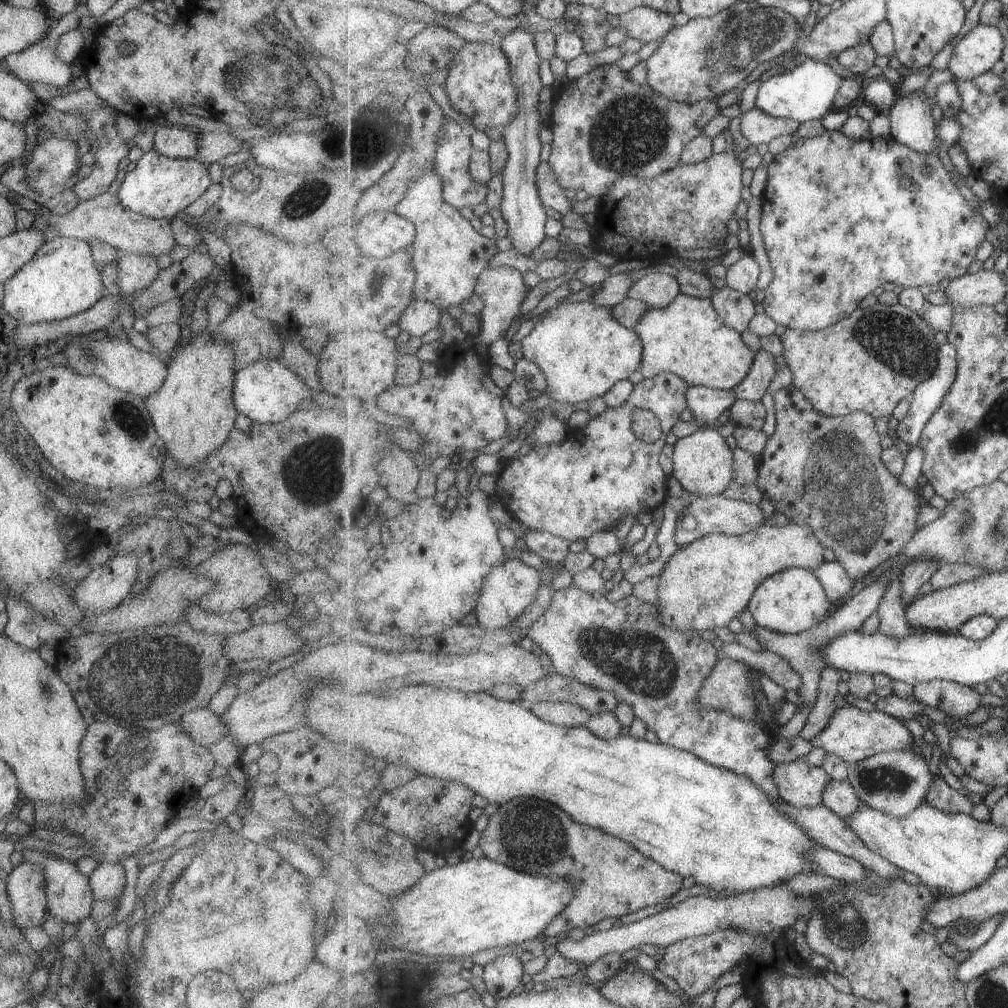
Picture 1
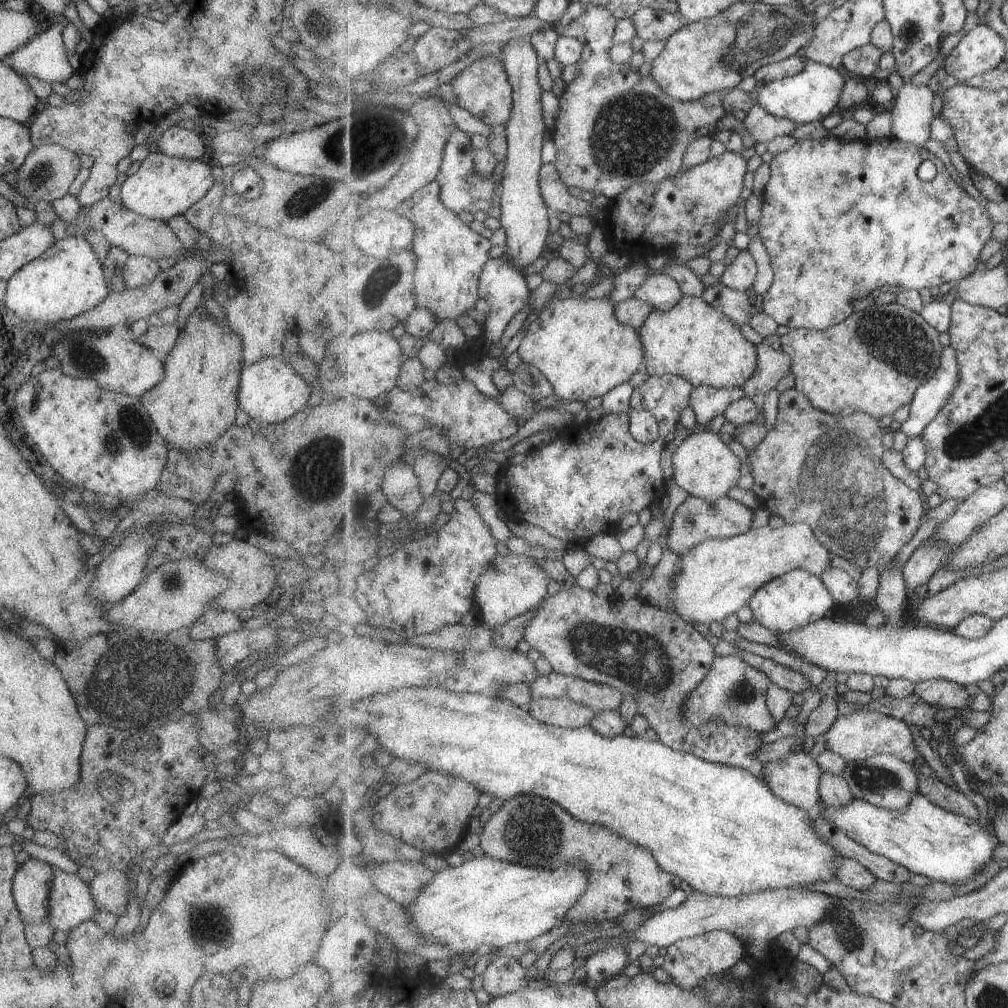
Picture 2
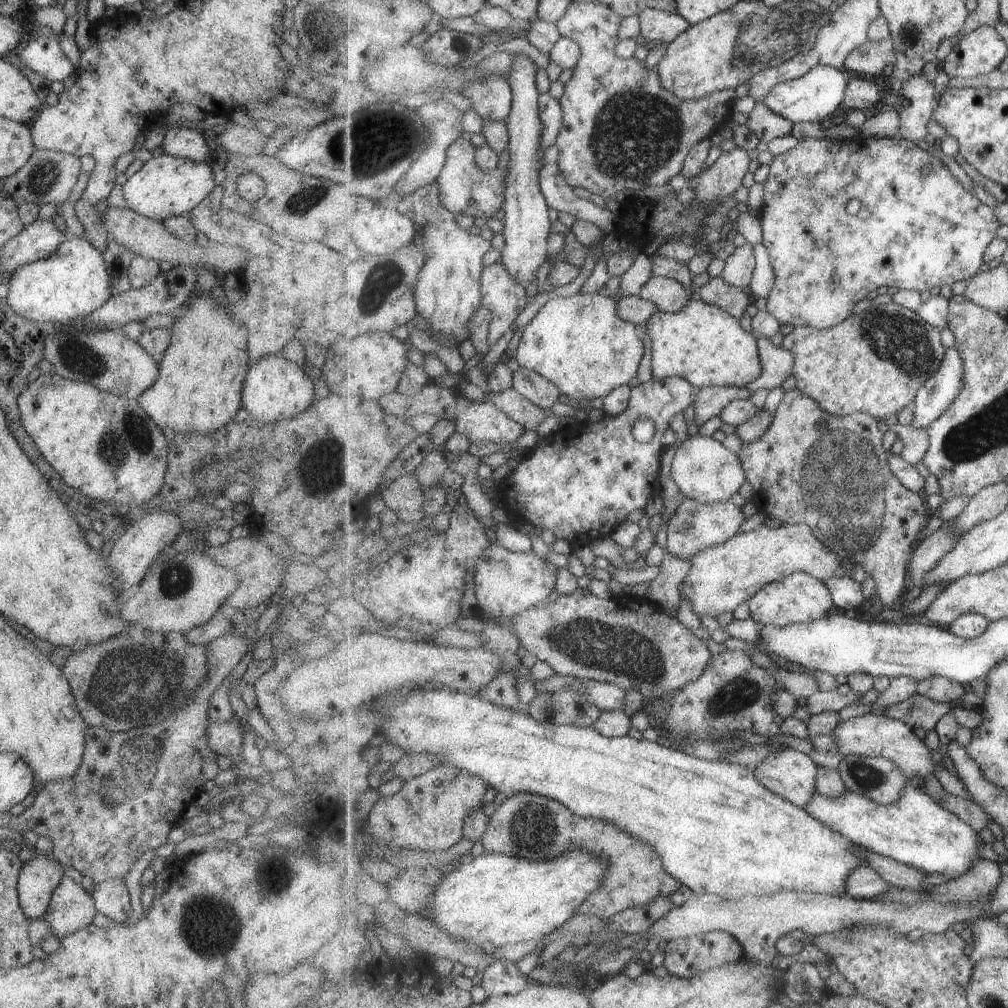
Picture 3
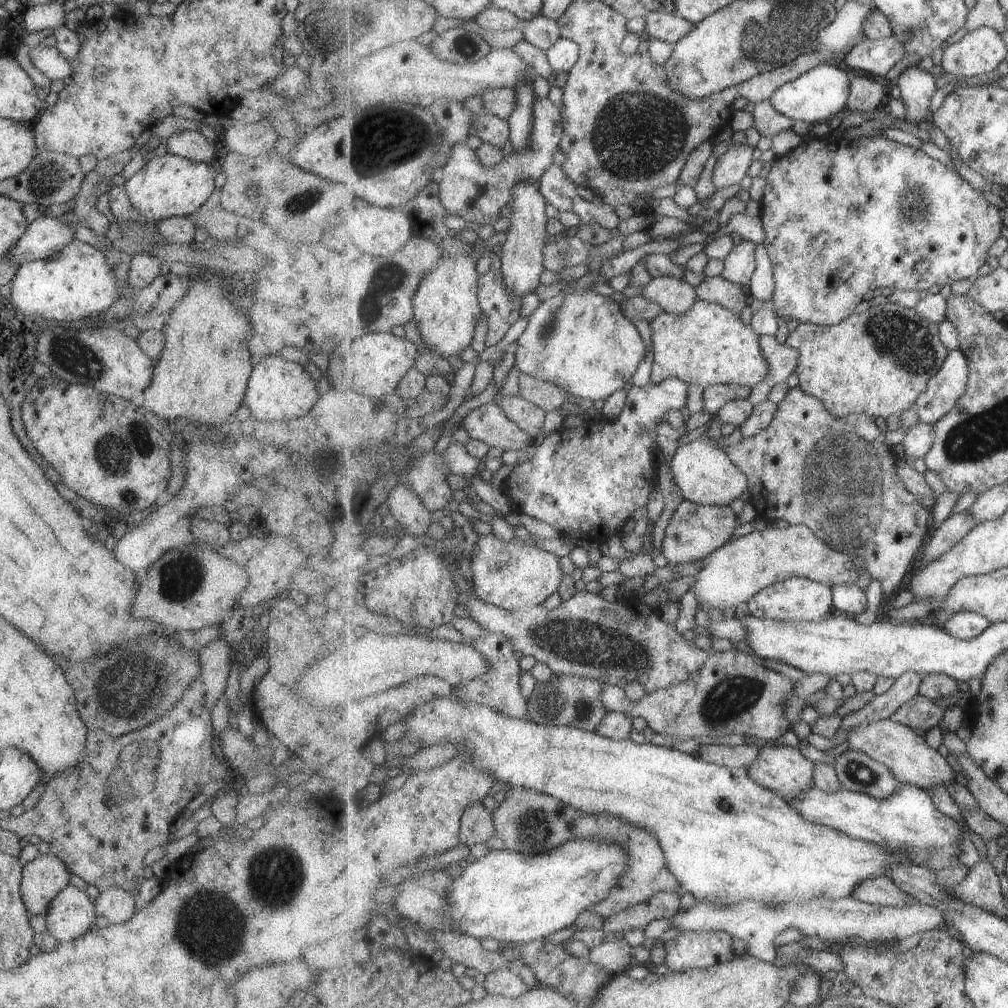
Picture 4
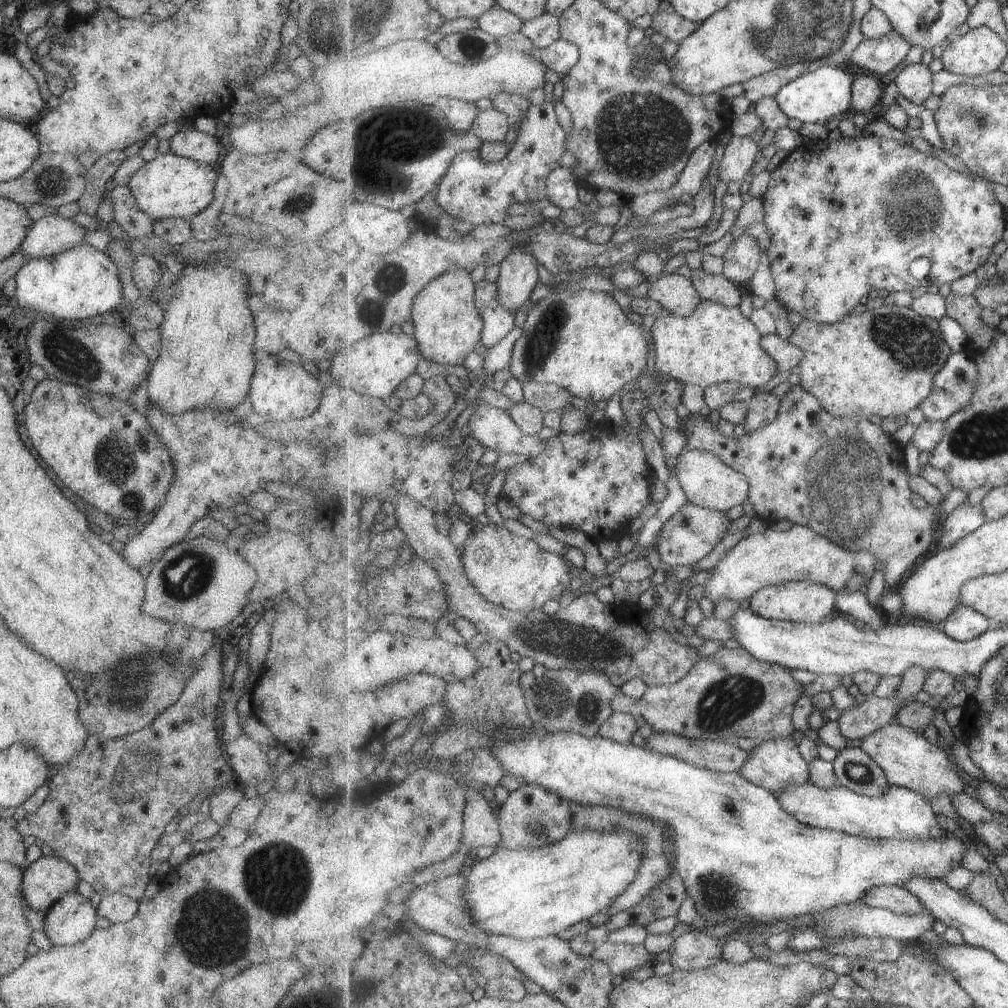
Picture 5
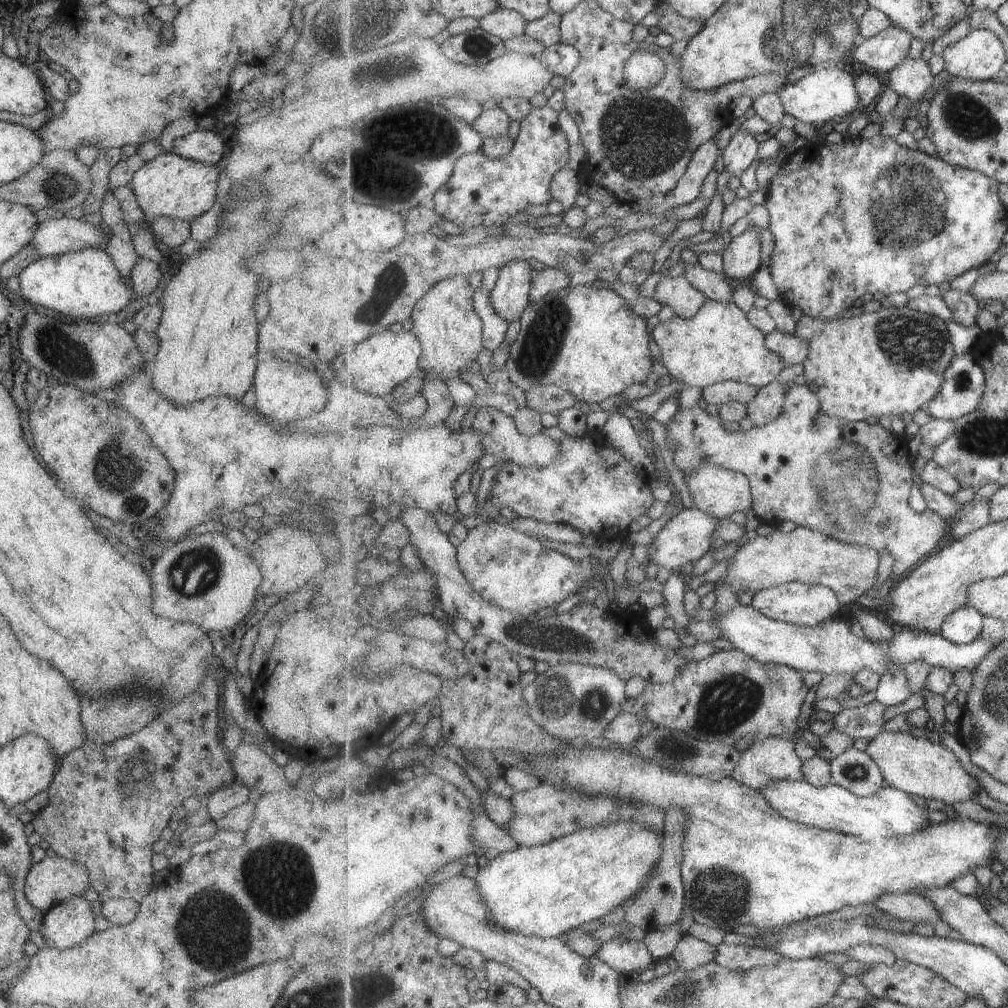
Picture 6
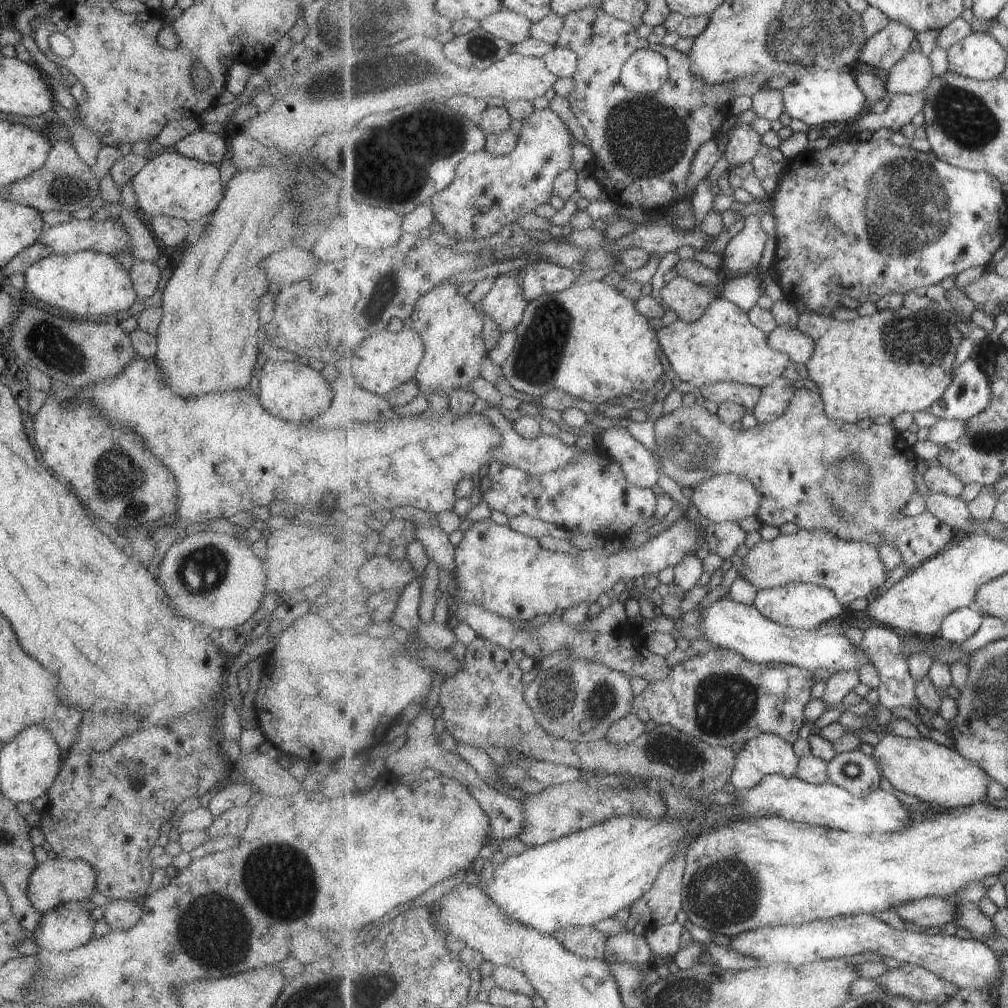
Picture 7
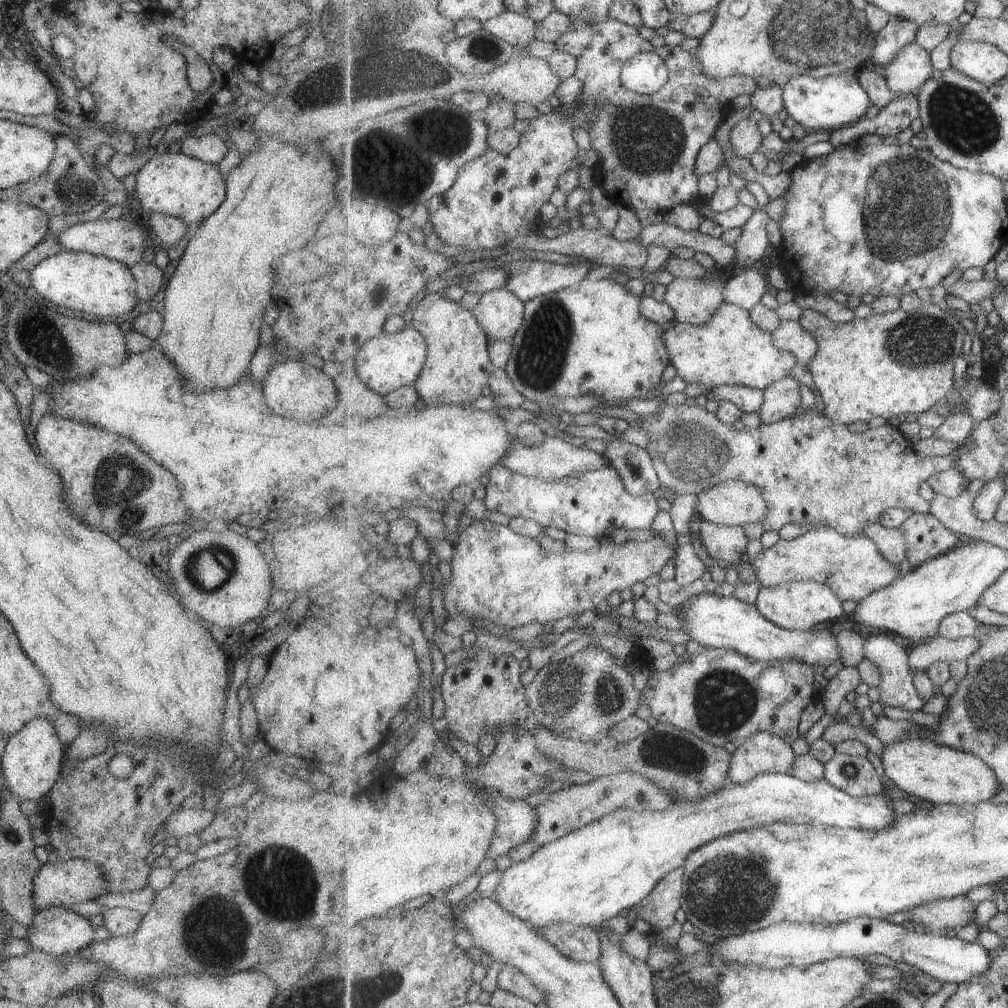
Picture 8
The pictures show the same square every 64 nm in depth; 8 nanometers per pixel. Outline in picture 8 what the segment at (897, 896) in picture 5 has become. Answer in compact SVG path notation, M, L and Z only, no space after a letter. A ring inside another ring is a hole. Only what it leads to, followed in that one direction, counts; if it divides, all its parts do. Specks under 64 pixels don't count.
M967 896L935 900L909 910L911 921L937 933L940 929L959 930L976 920L978 904Z

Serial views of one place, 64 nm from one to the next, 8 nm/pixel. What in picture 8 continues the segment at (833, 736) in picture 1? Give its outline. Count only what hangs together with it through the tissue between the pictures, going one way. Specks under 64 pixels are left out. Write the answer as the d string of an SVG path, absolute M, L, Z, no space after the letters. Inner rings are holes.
M925 739L899 740L885 744L881 758L884 774L908 795L937 805L975 805L991 800L1000 791L995 771L975 754Z

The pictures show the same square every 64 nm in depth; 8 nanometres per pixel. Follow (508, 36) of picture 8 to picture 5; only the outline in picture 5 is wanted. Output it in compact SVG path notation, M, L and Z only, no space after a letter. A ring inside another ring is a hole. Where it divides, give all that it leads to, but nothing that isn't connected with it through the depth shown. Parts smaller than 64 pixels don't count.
M496 4L490 11L483 13L479 18L479 27L494 37L511 36L522 32L524 20L514 12L505 10Z

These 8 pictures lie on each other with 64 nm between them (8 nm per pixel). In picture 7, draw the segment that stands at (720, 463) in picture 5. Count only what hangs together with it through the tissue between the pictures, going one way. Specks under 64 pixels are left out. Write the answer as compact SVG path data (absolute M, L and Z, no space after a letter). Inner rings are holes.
M735 473L708 475L692 492L692 500L705 521L739 523L747 517L757 517L760 511L762 498L754 482Z

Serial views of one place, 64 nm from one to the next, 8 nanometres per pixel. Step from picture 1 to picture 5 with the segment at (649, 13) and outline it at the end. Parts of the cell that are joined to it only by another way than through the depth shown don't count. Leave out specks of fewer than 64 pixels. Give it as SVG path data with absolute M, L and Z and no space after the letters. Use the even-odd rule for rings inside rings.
M676 10L657 13L653 18L653 30L675 43L681 43L700 27L700 23L683 18Z

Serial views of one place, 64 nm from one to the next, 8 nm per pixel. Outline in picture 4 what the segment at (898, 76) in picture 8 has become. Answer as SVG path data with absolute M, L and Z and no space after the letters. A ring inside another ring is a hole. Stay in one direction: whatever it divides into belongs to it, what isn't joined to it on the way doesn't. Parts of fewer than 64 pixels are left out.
M913 65L905 69L897 78L901 90L901 98L905 105L905 120L915 125L919 120L925 120L925 114L931 106L931 98L935 96L936 76L931 72Z

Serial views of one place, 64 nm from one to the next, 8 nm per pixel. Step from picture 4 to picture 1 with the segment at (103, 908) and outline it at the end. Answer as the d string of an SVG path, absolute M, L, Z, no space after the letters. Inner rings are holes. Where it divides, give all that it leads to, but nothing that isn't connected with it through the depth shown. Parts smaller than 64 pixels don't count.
M119 863L98 864L98 866L90 874L88 881L92 890L94 900L107 902L107 904L113 904L113 902L115 902L115 912L118 900L119 898L121 898L121 892L123 892L123 886L125 886L125 872L123 871L123 867Z

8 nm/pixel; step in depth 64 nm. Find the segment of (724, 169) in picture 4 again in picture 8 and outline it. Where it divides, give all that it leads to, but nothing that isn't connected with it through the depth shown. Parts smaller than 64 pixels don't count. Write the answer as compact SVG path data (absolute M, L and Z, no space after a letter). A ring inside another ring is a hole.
M753 118L740 120L730 134L730 142L735 154L741 158L750 158L759 151L764 135L759 130L758 121Z

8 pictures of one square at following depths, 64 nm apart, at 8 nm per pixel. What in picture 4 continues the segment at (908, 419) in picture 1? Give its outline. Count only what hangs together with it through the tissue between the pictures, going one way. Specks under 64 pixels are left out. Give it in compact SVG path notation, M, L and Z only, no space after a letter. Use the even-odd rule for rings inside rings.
M959 348L949 351L941 370L928 382L928 389L916 400L920 422L934 425L949 414L966 393L970 366Z

